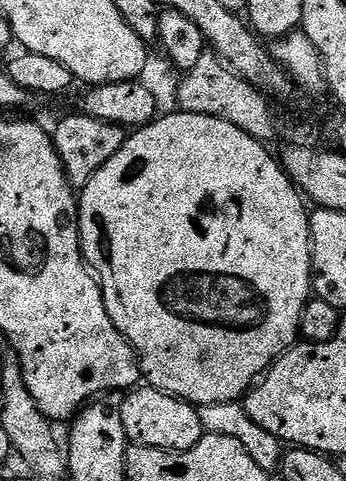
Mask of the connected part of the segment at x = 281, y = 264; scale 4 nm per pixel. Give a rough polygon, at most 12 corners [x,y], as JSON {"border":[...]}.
{"border":[[162,113],[80,191],[144,381],[244,399],[298,341],[311,210]]}

